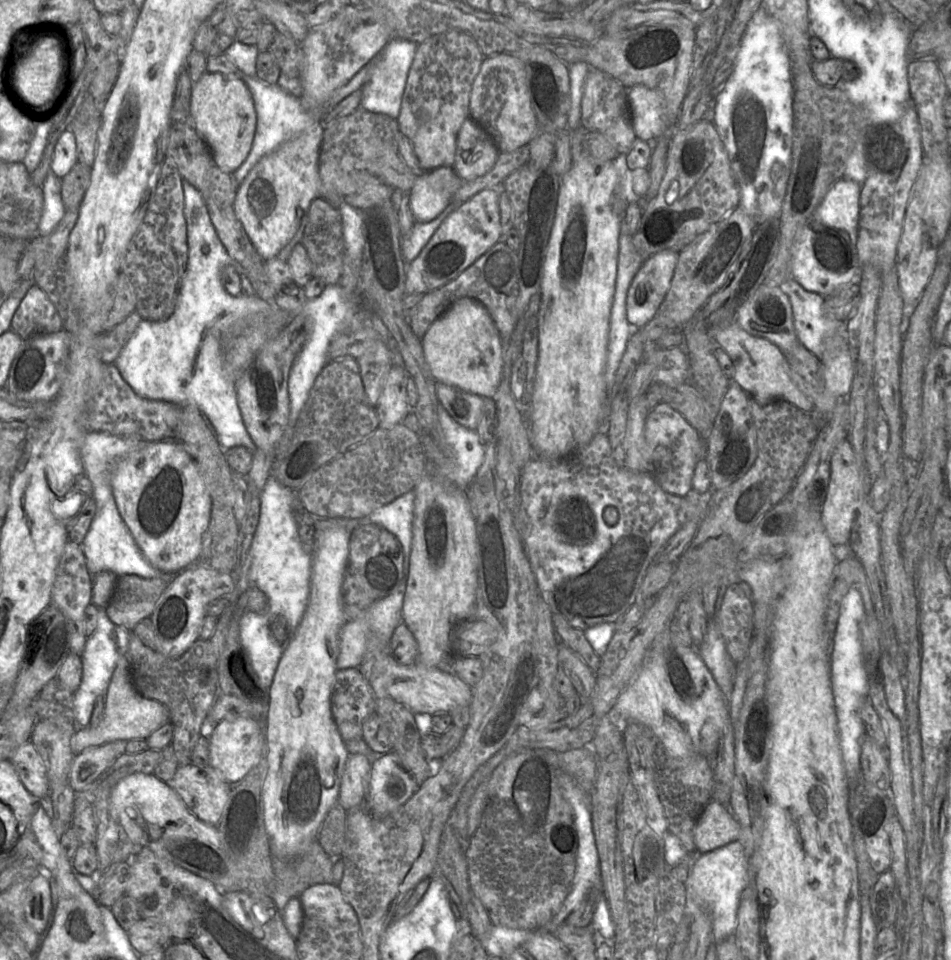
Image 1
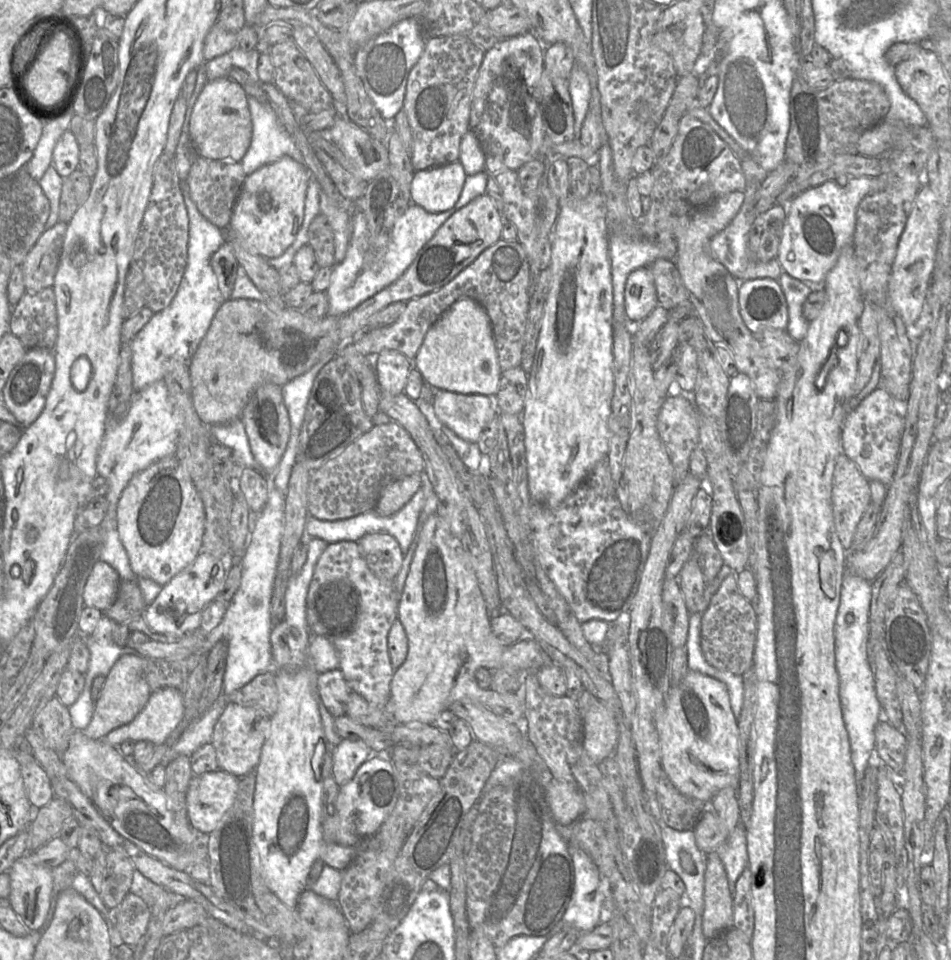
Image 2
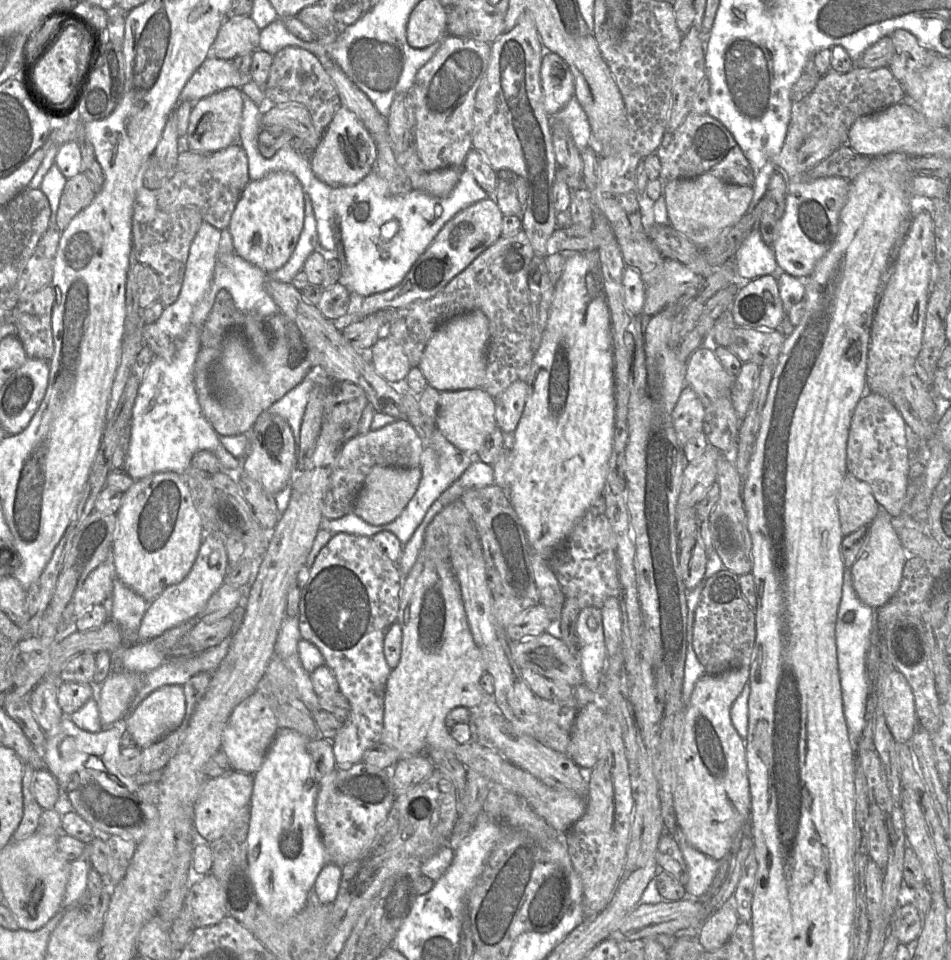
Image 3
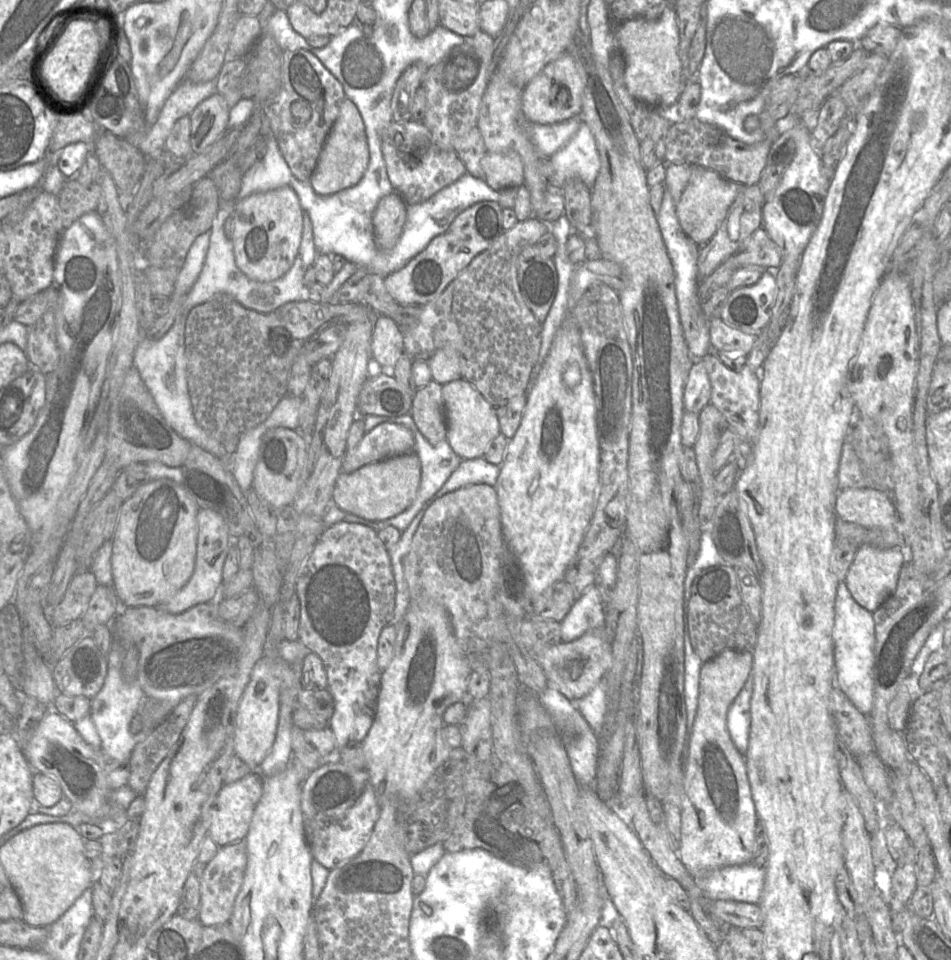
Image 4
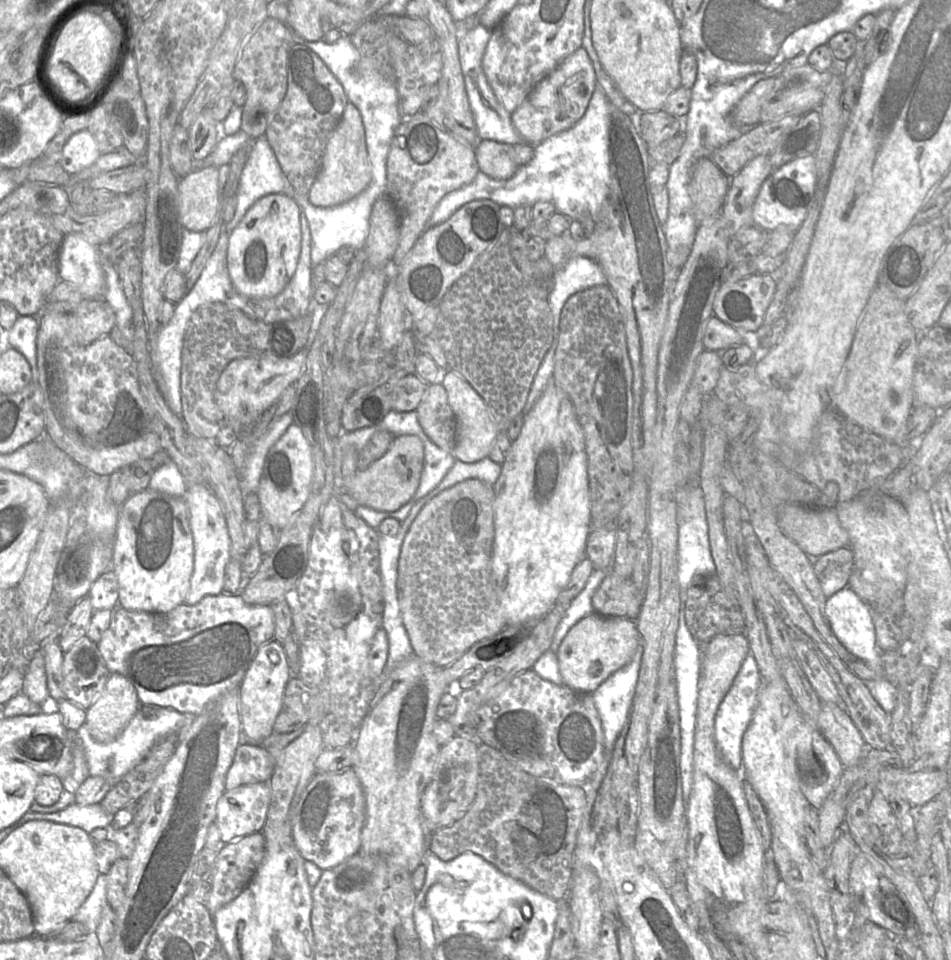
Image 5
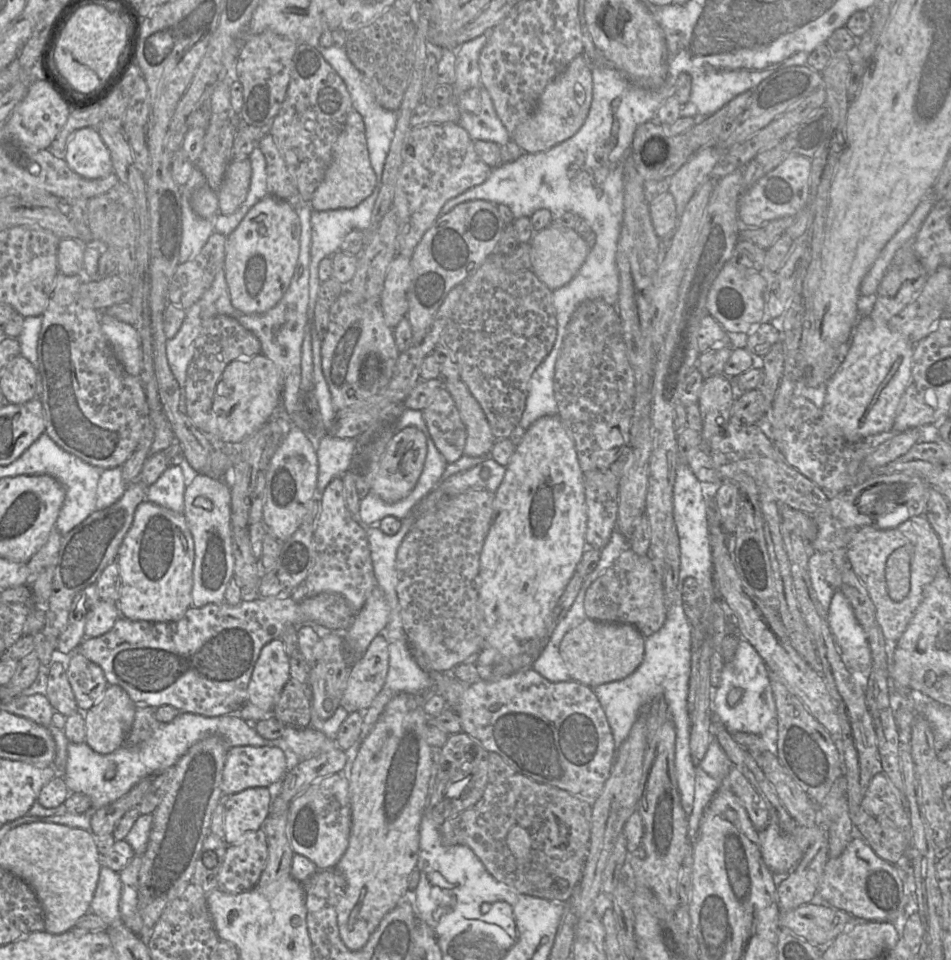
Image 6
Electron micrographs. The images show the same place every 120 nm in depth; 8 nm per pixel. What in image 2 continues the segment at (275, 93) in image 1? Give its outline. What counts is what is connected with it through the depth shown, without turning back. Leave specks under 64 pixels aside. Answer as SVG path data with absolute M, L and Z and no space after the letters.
M247 96L247 101L252 121L252 138L241 160L245 174L248 176L284 156L289 156L304 165L302 153L279 123L275 113L253 96Z

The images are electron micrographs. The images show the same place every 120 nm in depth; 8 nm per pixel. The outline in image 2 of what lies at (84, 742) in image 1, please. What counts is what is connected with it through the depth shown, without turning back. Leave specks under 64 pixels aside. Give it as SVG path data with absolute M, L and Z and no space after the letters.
M126 654L116 661L95 703L92 720L82 731L87 737L104 740L112 730L130 723L145 707L152 693L145 677L145 659L138 654Z

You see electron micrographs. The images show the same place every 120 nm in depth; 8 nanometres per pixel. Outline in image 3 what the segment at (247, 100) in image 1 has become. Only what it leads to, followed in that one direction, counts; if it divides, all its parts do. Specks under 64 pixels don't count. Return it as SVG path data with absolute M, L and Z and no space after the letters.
M229 87L200 99L191 111L187 133L190 151L212 154L232 145L240 145L244 93L240 88Z

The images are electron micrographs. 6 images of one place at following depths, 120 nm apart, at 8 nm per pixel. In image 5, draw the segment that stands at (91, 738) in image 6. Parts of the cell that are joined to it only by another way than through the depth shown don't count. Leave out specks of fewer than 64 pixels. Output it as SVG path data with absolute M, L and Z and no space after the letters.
M111 673L101 695L86 710L86 725L95 741L108 743L139 710L141 703L133 683L122 674Z

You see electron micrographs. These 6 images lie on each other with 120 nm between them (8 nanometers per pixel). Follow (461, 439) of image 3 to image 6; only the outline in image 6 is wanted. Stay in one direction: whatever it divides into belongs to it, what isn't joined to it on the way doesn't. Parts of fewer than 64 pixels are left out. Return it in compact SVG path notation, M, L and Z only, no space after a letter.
M443 380L467 431L463 454L471 457L490 455L495 443L489 422L478 401L462 380Z

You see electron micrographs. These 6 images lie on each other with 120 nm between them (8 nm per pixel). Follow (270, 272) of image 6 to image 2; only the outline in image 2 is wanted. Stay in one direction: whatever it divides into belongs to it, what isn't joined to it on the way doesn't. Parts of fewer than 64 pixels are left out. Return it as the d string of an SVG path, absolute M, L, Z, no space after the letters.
M289 156L264 165L242 185L228 225L229 231L250 253L266 259L281 256L294 242L303 222L310 173Z

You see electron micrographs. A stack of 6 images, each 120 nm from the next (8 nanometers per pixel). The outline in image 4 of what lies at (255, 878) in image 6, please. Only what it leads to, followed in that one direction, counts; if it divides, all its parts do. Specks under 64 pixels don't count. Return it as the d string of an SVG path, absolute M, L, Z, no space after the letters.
M244 840L219 847L216 855L206 864L201 884L199 921L203 926L229 922L236 897L242 887L247 865L247 847Z

